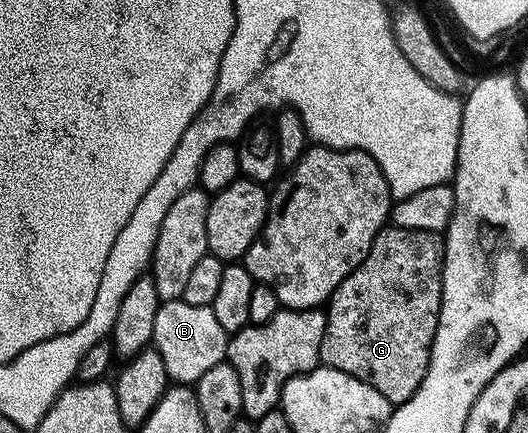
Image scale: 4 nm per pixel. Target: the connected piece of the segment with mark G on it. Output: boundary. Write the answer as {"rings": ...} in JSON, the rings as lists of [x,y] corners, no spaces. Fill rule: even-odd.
{"rings":[[[385,228],[372,241],[366,260],[338,288],[326,303],[328,323],[320,349],[323,365],[346,372],[359,382],[371,386],[391,404],[410,400],[426,376],[432,355],[432,341],[438,328],[442,296],[442,242],[425,230]]]}

